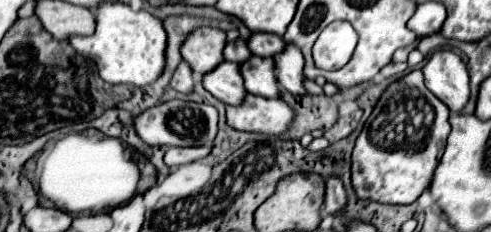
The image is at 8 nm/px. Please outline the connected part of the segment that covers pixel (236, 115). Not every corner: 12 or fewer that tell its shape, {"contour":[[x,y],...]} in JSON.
{"contour":[[245,94],[225,106],[235,130],[281,134],[293,108],[277,98]]}

